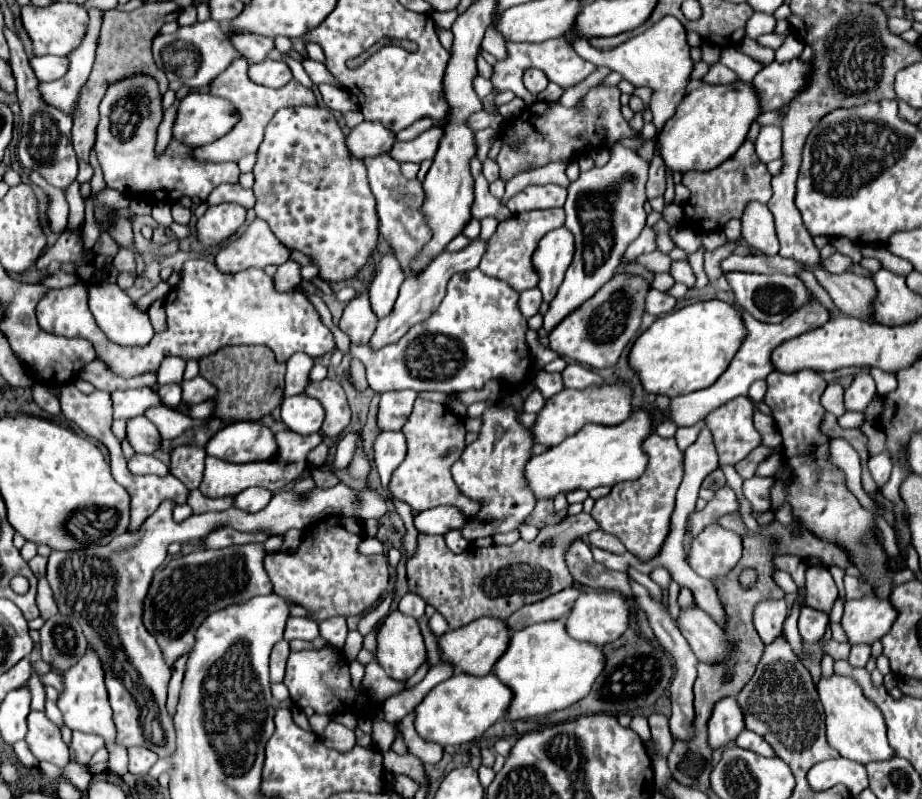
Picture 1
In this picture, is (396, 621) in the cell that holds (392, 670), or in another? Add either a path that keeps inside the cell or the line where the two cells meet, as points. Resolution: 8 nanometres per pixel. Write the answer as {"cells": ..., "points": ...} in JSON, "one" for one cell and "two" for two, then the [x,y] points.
{"cells":"one","points":[[398,647]]}

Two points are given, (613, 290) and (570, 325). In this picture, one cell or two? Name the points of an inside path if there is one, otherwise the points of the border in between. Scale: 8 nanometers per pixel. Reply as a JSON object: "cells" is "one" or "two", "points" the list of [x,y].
{"cells":"one","points":[[588,310]]}

